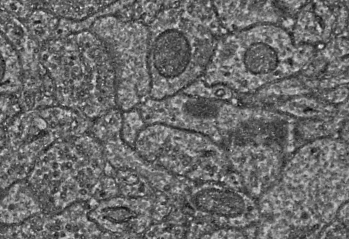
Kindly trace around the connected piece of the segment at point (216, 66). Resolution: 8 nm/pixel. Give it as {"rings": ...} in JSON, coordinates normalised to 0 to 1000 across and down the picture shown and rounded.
{"rings":[[[774,96],[636,142],[582,305],[599,356],[645,351],[682,393],[731,389],[751,360],[851,314],[911,222],[914,197],[842,184],[828,130]]]}

